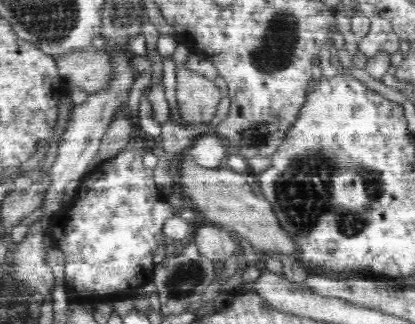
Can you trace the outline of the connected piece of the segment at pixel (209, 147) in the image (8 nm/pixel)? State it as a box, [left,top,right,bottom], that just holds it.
[186,132,227,169]

